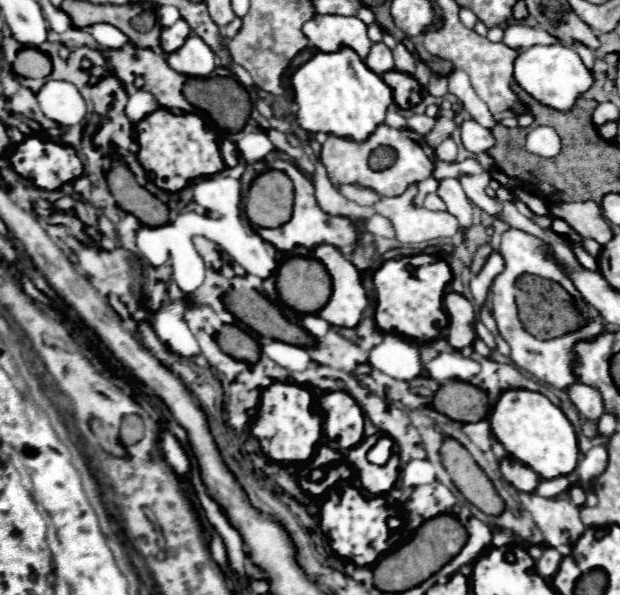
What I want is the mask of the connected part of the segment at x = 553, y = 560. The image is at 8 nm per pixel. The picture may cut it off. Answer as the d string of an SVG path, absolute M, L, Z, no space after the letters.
M544 547L544 553L542 553L542 557L536 561L536 573L540 573L540 577L544 577L544 579L550 579L550 577L554 577L554 573L556 573L556 569L560 567L560 559L562 559L562 555L556 551L556 549L552 549L552 547Z

